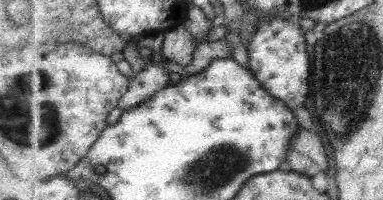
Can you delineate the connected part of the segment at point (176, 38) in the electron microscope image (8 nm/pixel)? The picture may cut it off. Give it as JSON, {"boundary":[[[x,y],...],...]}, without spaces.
{"boundary":[[[181,23],[164,32],[159,52],[162,58],[185,67],[193,59],[195,45],[194,37]]]}

